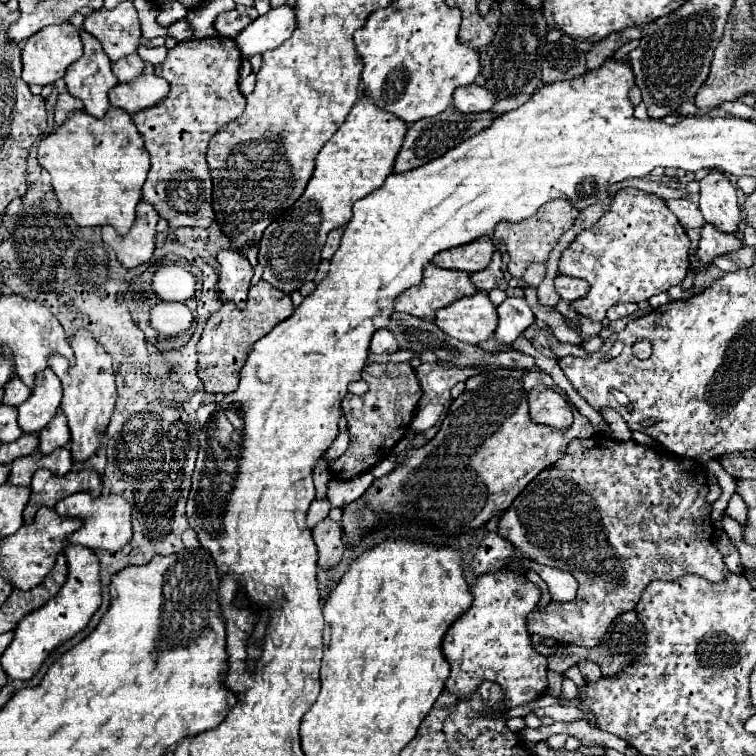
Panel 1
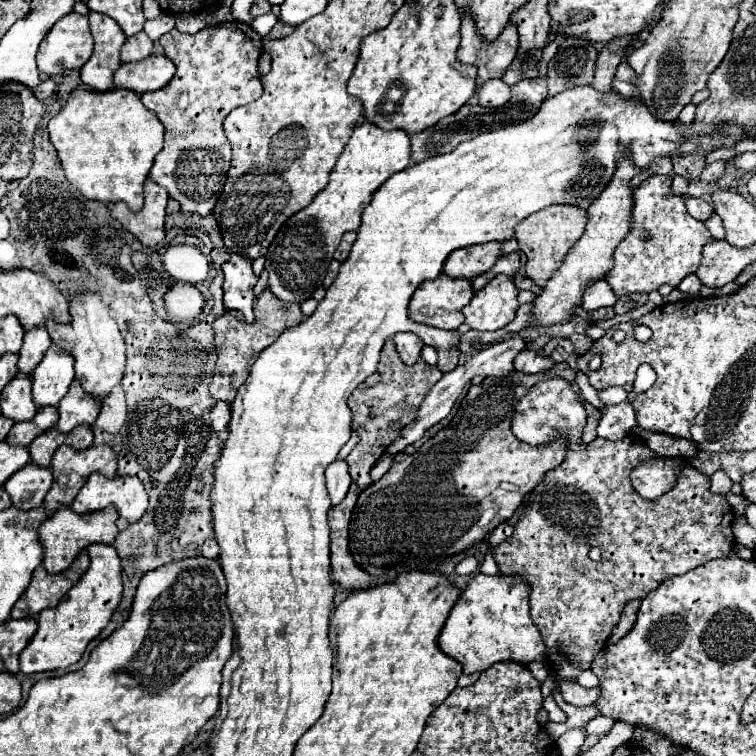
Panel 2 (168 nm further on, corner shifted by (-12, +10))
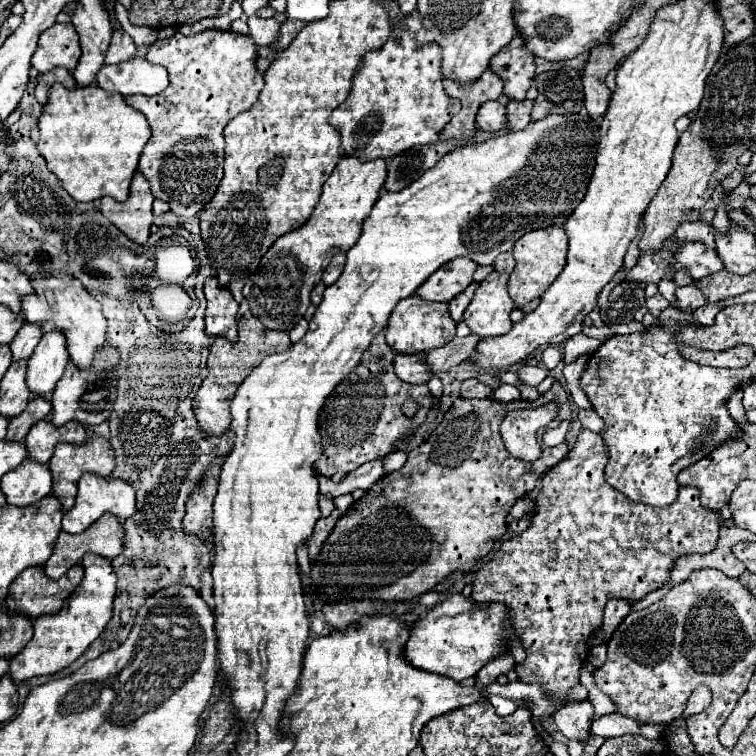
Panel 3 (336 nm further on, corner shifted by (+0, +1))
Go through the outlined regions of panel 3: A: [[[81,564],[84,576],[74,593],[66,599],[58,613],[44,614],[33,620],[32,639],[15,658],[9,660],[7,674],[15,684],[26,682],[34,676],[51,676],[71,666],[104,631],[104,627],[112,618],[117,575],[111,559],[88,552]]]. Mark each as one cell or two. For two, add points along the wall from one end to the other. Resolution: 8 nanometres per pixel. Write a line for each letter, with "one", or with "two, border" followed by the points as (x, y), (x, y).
A: one

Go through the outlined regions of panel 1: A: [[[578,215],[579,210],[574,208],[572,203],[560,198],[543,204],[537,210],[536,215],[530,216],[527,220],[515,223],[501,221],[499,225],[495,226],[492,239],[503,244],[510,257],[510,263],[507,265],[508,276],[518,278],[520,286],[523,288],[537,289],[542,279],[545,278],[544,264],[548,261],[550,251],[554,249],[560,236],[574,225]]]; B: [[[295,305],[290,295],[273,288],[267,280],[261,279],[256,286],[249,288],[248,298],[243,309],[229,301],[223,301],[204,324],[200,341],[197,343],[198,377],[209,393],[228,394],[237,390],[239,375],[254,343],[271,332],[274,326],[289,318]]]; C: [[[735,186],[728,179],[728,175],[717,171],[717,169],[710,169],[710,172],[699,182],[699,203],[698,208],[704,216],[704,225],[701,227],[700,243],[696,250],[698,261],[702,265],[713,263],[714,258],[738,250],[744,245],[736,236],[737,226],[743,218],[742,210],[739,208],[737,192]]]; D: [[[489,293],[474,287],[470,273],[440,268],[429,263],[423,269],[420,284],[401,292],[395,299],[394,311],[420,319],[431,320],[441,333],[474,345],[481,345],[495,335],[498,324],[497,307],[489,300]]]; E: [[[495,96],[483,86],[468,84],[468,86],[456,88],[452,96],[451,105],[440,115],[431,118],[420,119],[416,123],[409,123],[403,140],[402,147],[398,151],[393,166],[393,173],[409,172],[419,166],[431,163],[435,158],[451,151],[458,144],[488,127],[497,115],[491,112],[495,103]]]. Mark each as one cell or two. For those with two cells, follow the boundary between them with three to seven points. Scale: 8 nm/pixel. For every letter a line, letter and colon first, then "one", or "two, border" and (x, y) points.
A: two, border (543, 264), (541, 262), (531, 263), (518, 278)
B: one
C: two, border (705, 222), (713, 223), (721, 231), (733, 233)
D: two, border (479, 291), (466, 294), (440, 307), (434, 313), (433, 321)
E: two, border (451, 105), (464, 112), (490, 111)

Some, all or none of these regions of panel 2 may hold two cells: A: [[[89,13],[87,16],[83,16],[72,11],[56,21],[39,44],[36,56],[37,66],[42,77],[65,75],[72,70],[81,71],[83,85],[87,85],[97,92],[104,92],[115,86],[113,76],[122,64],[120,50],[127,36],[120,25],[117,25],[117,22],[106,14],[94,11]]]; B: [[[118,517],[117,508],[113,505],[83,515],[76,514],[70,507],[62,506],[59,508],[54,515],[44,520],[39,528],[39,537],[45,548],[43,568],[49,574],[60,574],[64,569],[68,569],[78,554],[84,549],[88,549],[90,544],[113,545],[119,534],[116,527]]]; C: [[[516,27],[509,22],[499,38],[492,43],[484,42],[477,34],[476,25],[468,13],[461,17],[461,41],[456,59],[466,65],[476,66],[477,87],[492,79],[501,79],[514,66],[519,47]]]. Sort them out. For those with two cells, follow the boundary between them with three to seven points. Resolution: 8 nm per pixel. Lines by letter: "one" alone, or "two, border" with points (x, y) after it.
A: two, border (87, 15), (93, 46), (88, 59), (81, 66), (81, 70)
B: one
C: one

